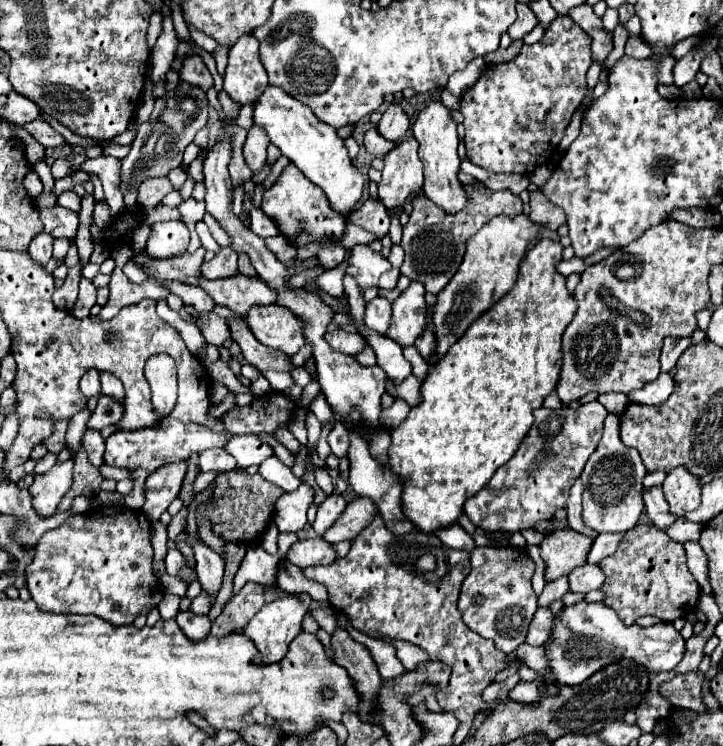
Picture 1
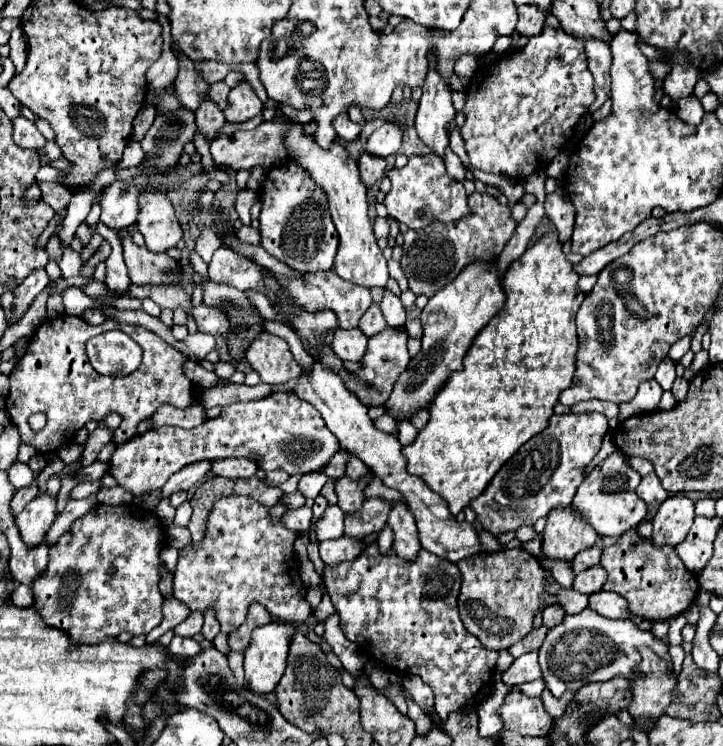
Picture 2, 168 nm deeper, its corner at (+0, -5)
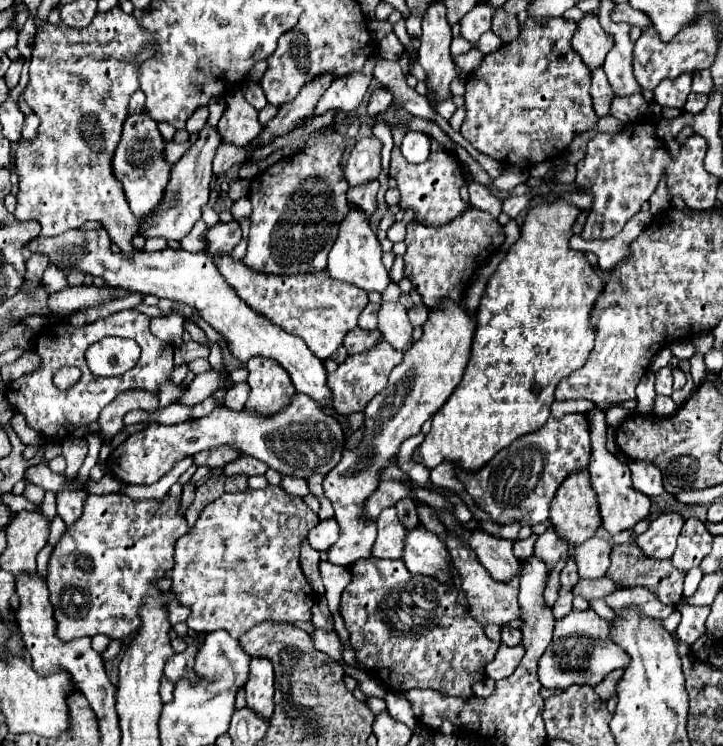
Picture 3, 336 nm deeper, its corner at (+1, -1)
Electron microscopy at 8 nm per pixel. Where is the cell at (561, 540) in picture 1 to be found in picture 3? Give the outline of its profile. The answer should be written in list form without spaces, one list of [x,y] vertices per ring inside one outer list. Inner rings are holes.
[[[583,469],[583,473],[575,473],[575,477],[567,477],[567,481],[563,481],[563,485],[557,489],[555,499],[551,501],[549,521],[555,533],[569,545],[579,545],[595,535],[597,527],[601,525],[601,517],[599,507],[595,505],[595,493],[591,493],[591,485],[587,481],[587,469]]]

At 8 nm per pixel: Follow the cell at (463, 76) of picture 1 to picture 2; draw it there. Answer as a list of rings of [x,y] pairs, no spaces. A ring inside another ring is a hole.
[[[458,57],[456,59],[456,75],[460,79],[470,79],[478,67],[478,61],[474,57]]]

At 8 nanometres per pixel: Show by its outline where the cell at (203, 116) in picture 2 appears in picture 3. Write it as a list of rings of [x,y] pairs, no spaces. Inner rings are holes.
[[[207,123],[199,131],[199,137],[193,143],[193,147],[173,165],[171,179],[169,179],[169,185],[167,185],[167,191],[163,197],[163,205],[159,205],[159,209],[155,209],[155,213],[151,215],[151,221],[147,221],[147,225],[141,225],[141,235],[181,241],[191,231],[191,227],[201,219],[203,207],[209,201],[209,183],[211,183],[211,175],[213,175],[211,161],[213,161],[213,155],[215,155],[215,149],[219,143],[221,143],[221,139],[219,139],[217,127],[211,127]]]

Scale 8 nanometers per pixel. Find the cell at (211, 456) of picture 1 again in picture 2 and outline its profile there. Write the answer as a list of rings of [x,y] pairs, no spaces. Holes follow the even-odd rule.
[[[226,458],[212,460],[212,473],[218,477],[228,479],[240,479],[240,477],[252,477],[256,475],[258,465],[246,458]]]

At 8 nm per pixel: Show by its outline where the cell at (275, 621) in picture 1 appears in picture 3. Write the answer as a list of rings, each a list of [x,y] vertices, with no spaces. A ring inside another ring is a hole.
[[[253,657],[245,685],[247,705],[257,713],[263,713],[263,717],[273,715],[273,679],[273,663],[265,657]]]

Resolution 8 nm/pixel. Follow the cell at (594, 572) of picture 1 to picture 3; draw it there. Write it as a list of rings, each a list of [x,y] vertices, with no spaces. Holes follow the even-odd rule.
[[[591,537],[583,545],[575,545],[575,559],[579,565],[581,579],[601,579],[609,569],[609,553],[611,543]]]

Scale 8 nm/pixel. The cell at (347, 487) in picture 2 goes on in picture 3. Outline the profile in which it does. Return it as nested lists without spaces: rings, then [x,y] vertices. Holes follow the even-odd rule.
[[[443,297],[439,307],[429,309],[429,317],[423,325],[423,337],[415,341],[407,351],[403,361],[391,371],[387,387],[371,399],[365,407],[365,435],[357,449],[345,451],[339,465],[325,475],[323,491],[333,503],[335,519],[343,535],[331,549],[327,549],[327,559],[335,565],[349,567],[357,559],[371,557],[371,547],[377,537],[375,521],[363,513],[365,499],[379,485],[379,471],[389,463],[391,457],[399,453],[399,445],[421,431],[421,425],[435,415],[435,411],[449,399],[453,389],[459,385],[465,367],[469,363],[469,351],[475,335],[475,313],[471,313],[463,299],[451,301]]]

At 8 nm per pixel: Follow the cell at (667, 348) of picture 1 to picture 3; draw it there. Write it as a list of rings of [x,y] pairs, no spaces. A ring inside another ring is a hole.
[[[663,367],[655,373],[657,381],[655,381],[655,391],[659,395],[671,395],[671,387],[673,387],[673,377],[671,377],[671,369],[669,367]]]

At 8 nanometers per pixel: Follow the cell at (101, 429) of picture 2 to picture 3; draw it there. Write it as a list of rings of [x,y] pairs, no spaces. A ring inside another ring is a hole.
[[[123,393],[123,397],[117,397],[107,409],[99,415],[99,433],[103,435],[103,441],[109,441],[115,437],[115,433],[123,427],[123,415],[133,409],[145,409],[155,411],[159,405],[157,397],[151,397],[151,393]]]

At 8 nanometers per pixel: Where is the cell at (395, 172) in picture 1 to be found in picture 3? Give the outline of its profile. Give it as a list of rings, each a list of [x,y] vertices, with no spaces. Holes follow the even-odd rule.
[[[431,141],[431,155],[421,165],[409,163],[401,155],[399,147],[395,147],[391,153],[389,175],[397,181],[397,189],[401,193],[401,211],[413,209],[413,213],[429,227],[443,227],[467,209],[467,203],[459,197],[459,189],[463,185],[463,169],[459,163],[455,163],[455,157],[449,155],[437,141]]]

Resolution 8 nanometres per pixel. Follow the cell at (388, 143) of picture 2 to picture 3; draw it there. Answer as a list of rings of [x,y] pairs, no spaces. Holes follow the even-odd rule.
[[[375,135],[363,137],[355,143],[347,167],[345,179],[349,185],[365,185],[371,179],[377,179],[381,171],[381,141]]]

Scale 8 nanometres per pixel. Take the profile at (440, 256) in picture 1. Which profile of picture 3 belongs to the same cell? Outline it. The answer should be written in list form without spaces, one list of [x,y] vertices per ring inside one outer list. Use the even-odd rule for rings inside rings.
[[[469,209],[451,225],[443,225],[443,229],[431,229],[419,223],[407,223],[405,245],[405,279],[411,281],[415,291],[421,295],[427,307],[435,307],[441,297],[451,297],[459,301],[465,293],[475,271],[495,253],[505,241],[503,227],[497,223],[493,215],[481,209]]]

